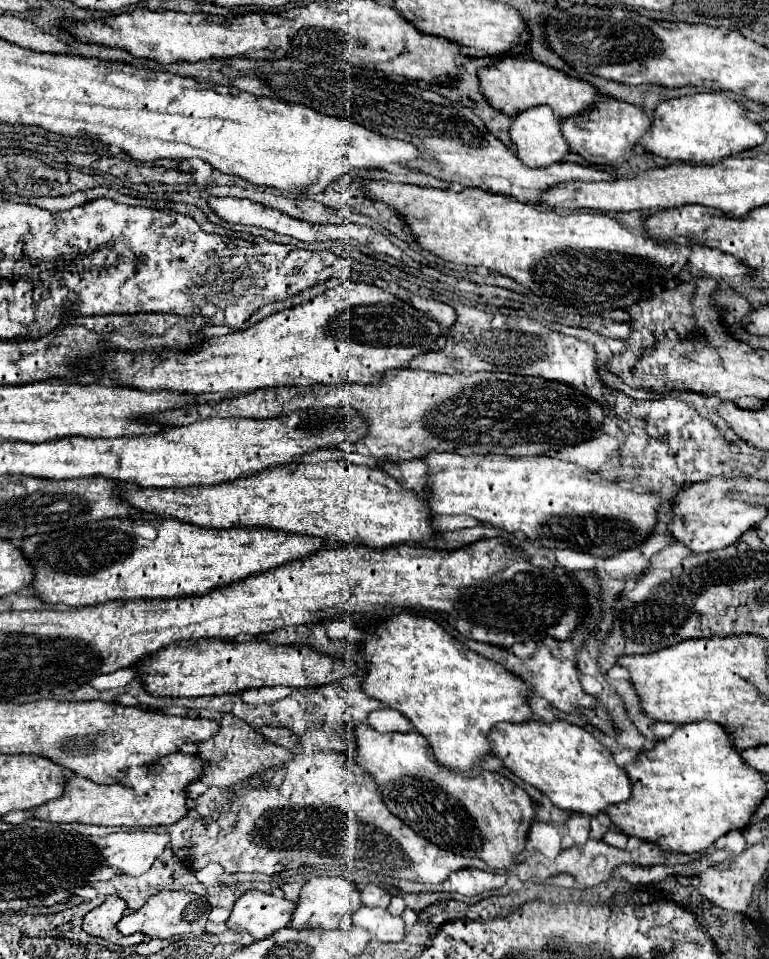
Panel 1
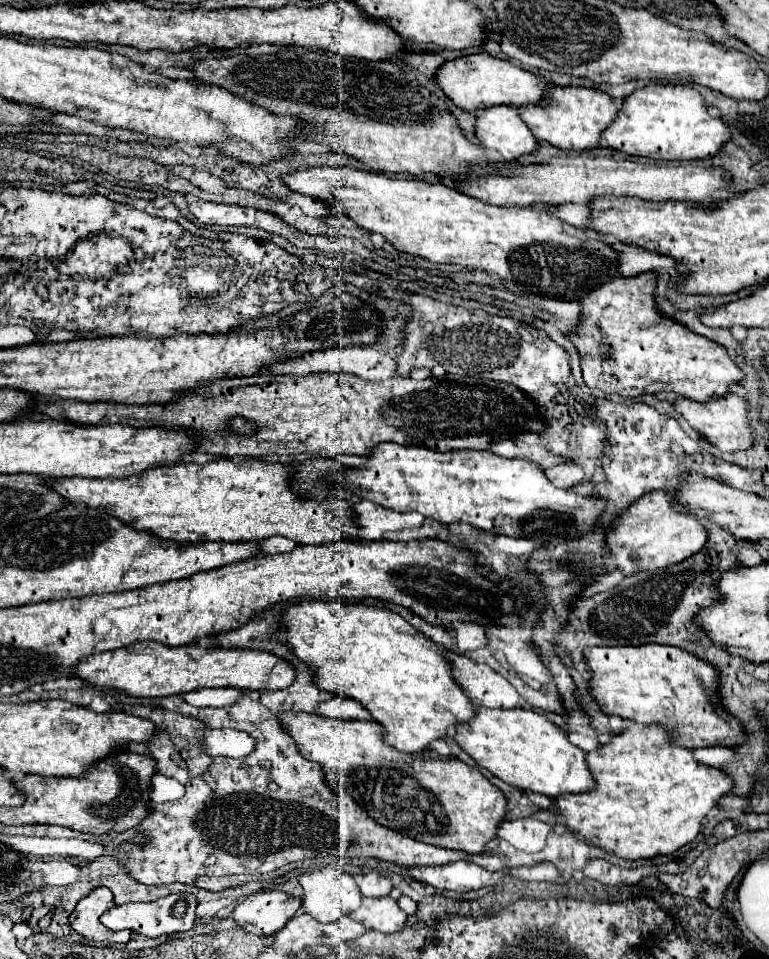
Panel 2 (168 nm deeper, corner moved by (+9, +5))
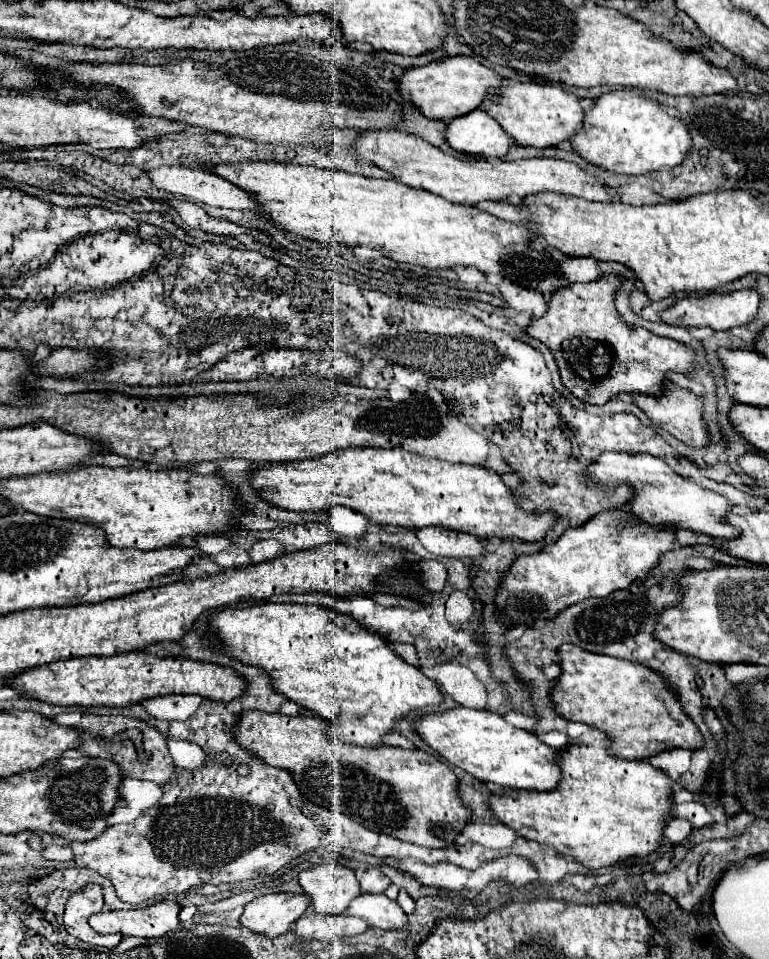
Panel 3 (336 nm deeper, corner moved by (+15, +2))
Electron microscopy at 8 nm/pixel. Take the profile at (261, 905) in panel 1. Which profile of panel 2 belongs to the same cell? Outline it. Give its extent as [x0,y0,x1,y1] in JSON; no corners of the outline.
[232,891,302,937]

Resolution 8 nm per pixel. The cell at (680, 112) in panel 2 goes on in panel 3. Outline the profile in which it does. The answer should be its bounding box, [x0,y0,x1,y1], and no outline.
[570,90,692,174]

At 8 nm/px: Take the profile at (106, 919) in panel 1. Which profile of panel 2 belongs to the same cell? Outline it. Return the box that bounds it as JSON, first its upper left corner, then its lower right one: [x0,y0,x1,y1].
[70,887,130,943]

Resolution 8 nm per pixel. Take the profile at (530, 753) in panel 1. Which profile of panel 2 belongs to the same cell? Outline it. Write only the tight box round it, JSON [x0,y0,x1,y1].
[454,709,594,797]

